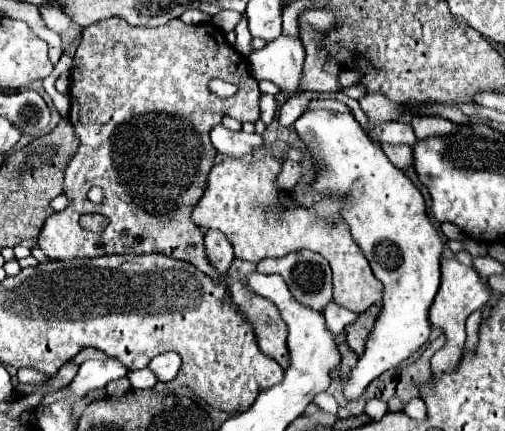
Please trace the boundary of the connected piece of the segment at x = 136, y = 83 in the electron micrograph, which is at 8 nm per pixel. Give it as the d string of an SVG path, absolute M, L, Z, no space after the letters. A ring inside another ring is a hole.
M109 17L99 23L83 29L83 39L73 57L71 69L71 111L69 121L75 127L77 137L81 139L79 151L71 159L65 169L63 193L69 197L67 209L53 213L47 217L41 235L39 249L49 259L75 259L75 257L101 257L101 255L125 255L125 253L165 253L175 259L183 259L193 263L199 271L209 275L213 281L221 281L231 301L239 307L239 311L253 323L259 349L275 359L283 369L289 367L289 351L287 351L287 325L279 317L279 309L271 305L265 297L251 293L243 283L229 279L227 275L219 275L211 269L205 247L203 233L191 221L191 209L197 205L203 195L207 175L215 163L217 149L211 145L209 131L213 125L219 125L225 115L239 119L241 123L259 119L259 97L261 91L257 87L257 79L251 77L251 69L247 65L247 57L237 53L225 39L225 33L213 23L185 25L181 19L171 19L161 27L133 27L121 17ZM211 79L223 79L235 83L239 89L233 97L221 99L209 91ZM91 187L105 189L105 201L95 205L87 199L87 191ZM85 213L101 213L109 219L109 225L103 233L91 233L79 227L79 217Z

